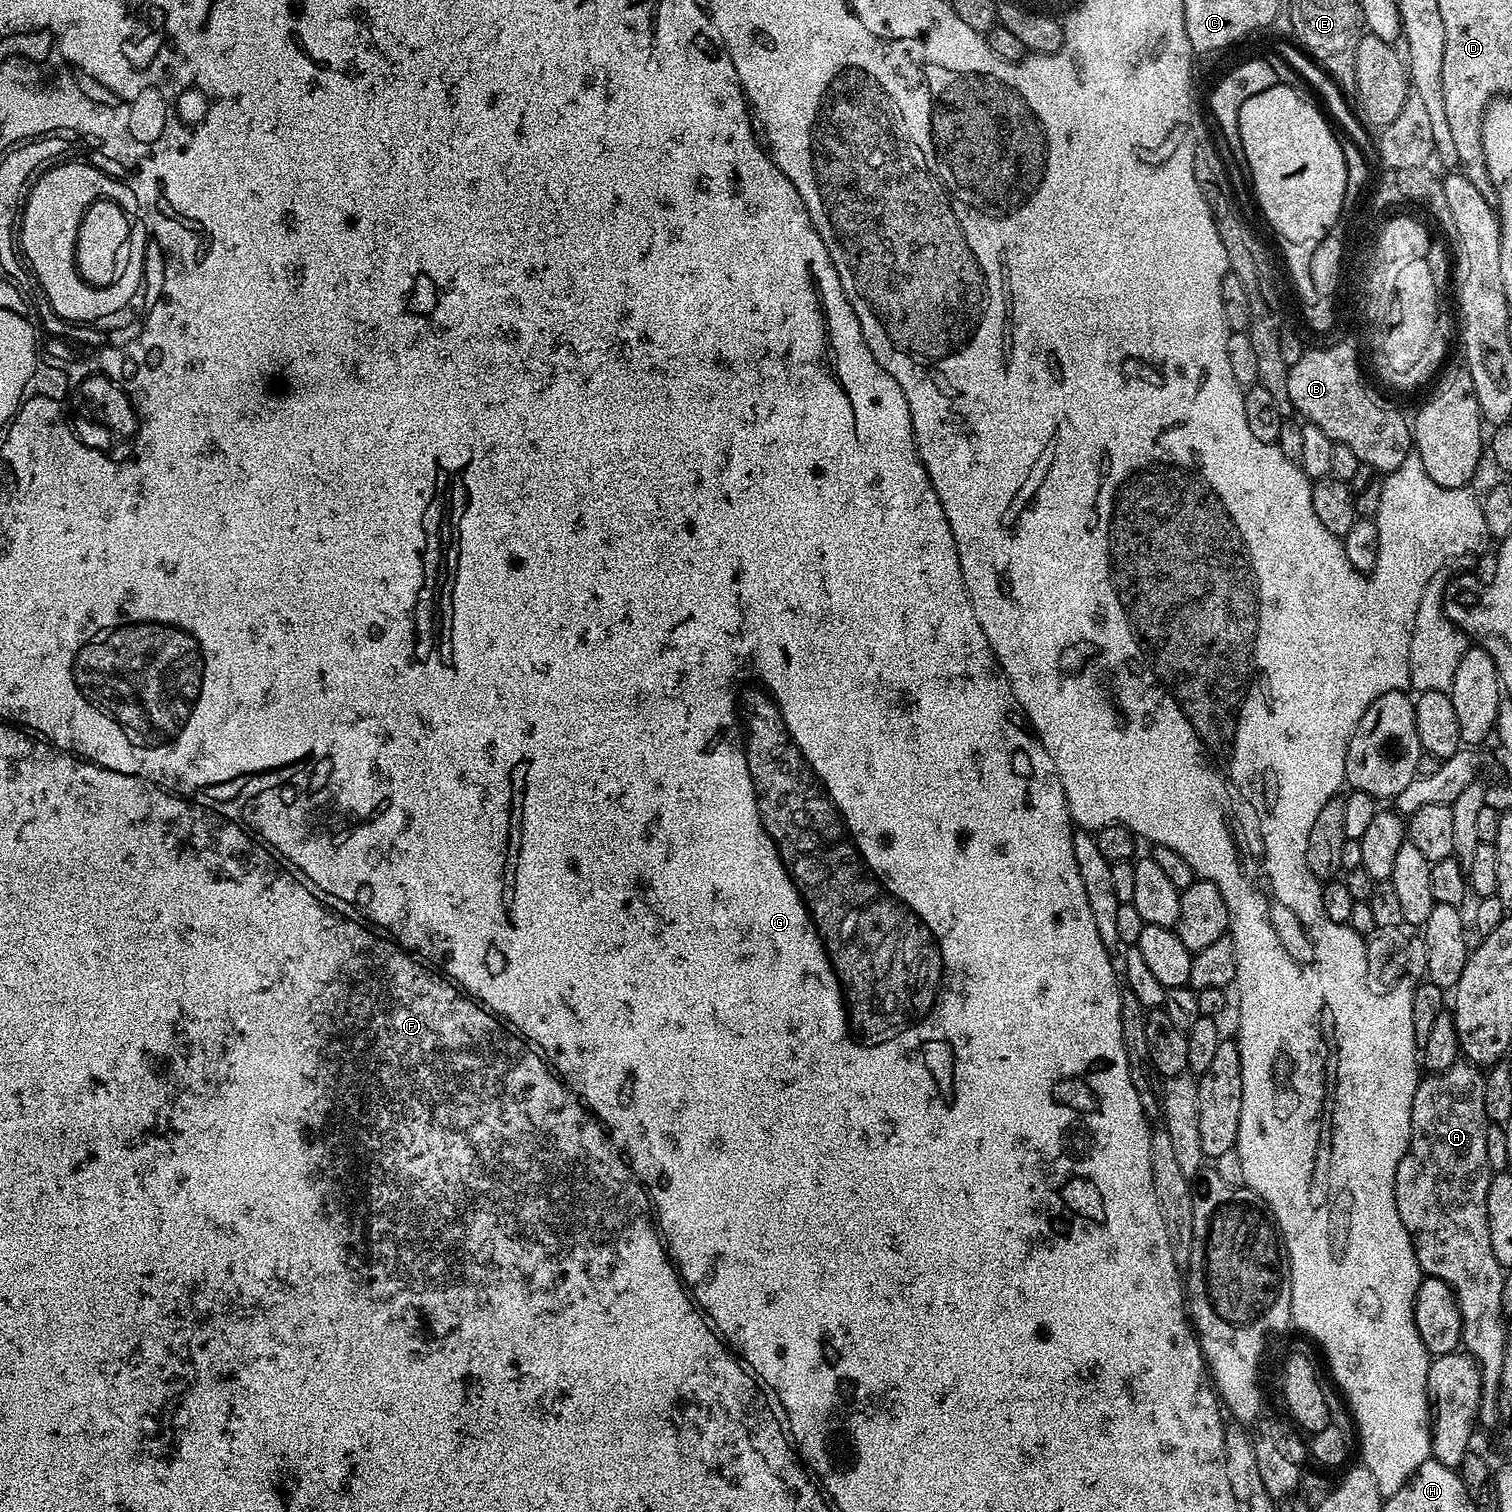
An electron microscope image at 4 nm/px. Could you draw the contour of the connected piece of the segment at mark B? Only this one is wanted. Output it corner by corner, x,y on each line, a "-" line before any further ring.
1320,346
1320,348
1309,347
1305,350
1302,358
1298,358
1298,362
1291,364
1288,369
1288,397
1293,409
1297,413
1300,411
1307,423
1318,426
1322,434
1332,439
1333,445
1341,444
1350,447
1361,464
1370,465
1377,473
1387,474
1398,470
1413,451
1412,433
1406,432
1404,424
1400,421
1404,412
1399,407
1395,408
1394,403
1388,400
1380,404
1380,400
1375,400
1368,389
1360,384
1359,372
1356,372
1356,363
1348,348
1329,349

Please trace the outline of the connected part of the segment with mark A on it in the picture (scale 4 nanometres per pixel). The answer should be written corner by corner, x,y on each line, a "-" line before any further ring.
1457,1062
1450,1066
1450,1070
1434,1072
1421,1079
1412,1103
1410,1142
1402,1162
1398,1162
1394,1198
1398,1202
1402,1226
1406,1226
1412,1239
1421,1273
1446,1282
1456,1293
1463,1351
1474,1357
1480,1366
1483,1399
1495,1401
1509,1329
1504,1325
1506,1313
1502,1306
1505,1269
1500,1267
1498,1258
1494,1258
1494,1246
1490,1246
1490,1222
1486,1210
1486,1194
1494,1173
1486,1158
1486,1134
1490,1122
1486,1118
1484,1077
1485,1073
1477,1065

